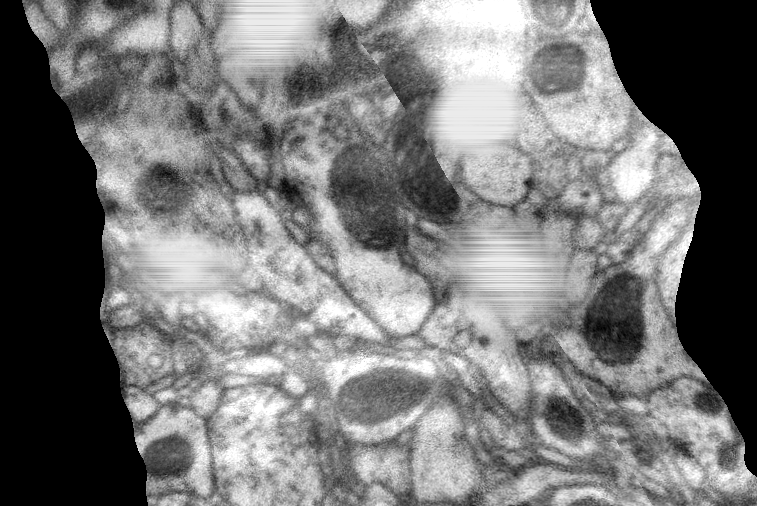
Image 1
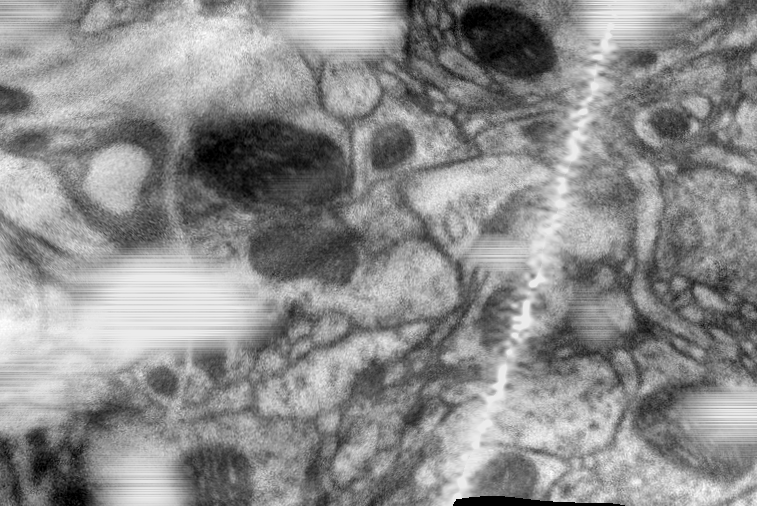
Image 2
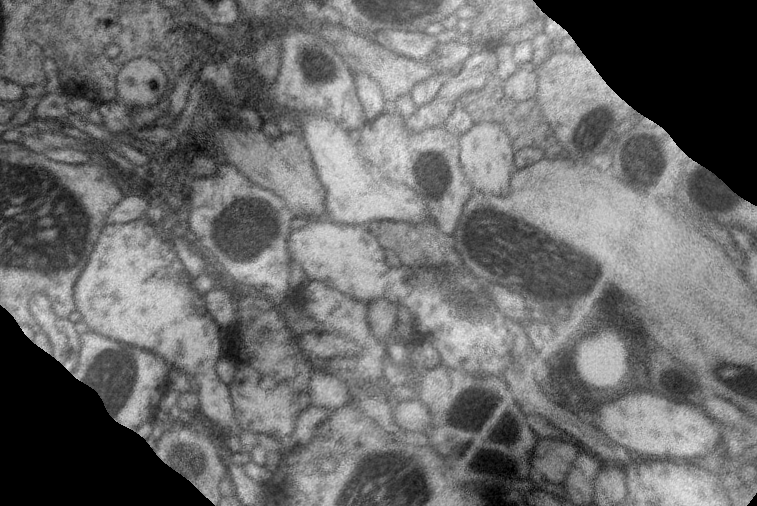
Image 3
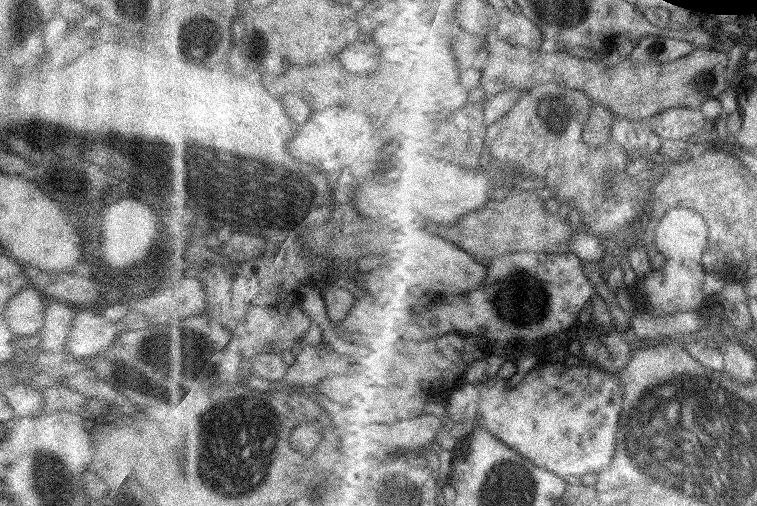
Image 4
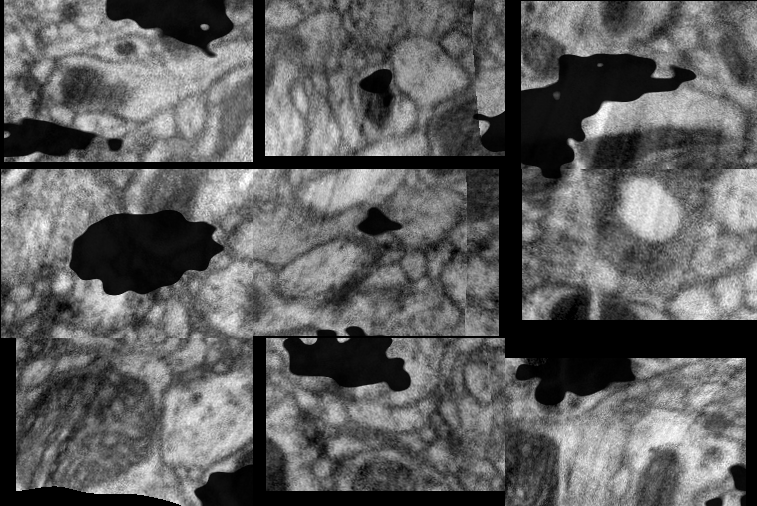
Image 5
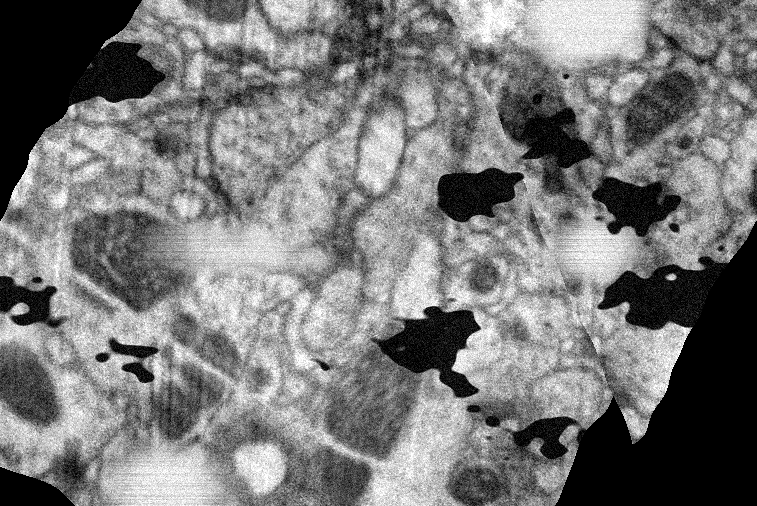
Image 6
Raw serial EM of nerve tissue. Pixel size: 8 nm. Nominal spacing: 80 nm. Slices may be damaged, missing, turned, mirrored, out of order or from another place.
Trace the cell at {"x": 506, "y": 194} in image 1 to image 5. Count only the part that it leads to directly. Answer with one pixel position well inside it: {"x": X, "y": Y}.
{"x": 422, "y": 69}

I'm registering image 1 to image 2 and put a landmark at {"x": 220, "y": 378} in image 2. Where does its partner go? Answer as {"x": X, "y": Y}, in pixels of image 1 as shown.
{"x": 247, "y": 162}

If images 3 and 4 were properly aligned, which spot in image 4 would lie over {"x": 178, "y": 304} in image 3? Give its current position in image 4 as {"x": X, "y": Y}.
{"x": 511, "y": 395}

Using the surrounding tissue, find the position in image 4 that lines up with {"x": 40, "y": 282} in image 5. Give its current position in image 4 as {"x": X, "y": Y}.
{"x": 738, "y": 275}

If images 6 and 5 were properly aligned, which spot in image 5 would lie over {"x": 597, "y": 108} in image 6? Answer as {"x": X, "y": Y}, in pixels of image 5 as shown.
{"x": 137, "y": 144}

